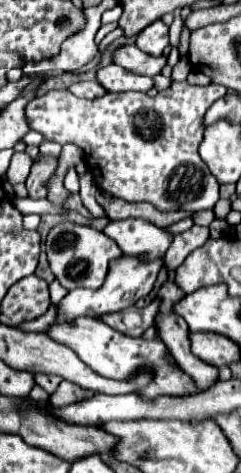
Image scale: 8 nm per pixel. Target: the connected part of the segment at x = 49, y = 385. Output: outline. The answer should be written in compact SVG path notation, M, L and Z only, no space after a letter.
M37 373L37 375L35 375L35 383L41 385L47 393L53 393L53 391L59 387L61 377L57 377L57 375L43 375L43 373Z

